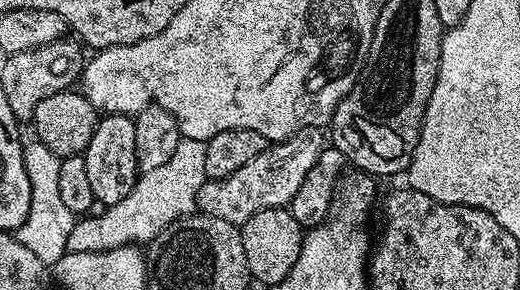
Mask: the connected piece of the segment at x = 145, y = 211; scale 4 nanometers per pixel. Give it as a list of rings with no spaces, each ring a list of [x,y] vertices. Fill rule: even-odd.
[[[182,138],[172,158],[156,170],[139,175],[128,198],[105,205],[99,216],[87,214],[75,219],[72,234],[68,234],[67,252],[102,252],[126,245],[146,246],[170,224],[193,216],[196,212],[195,196],[207,182],[204,170],[205,140]]]

